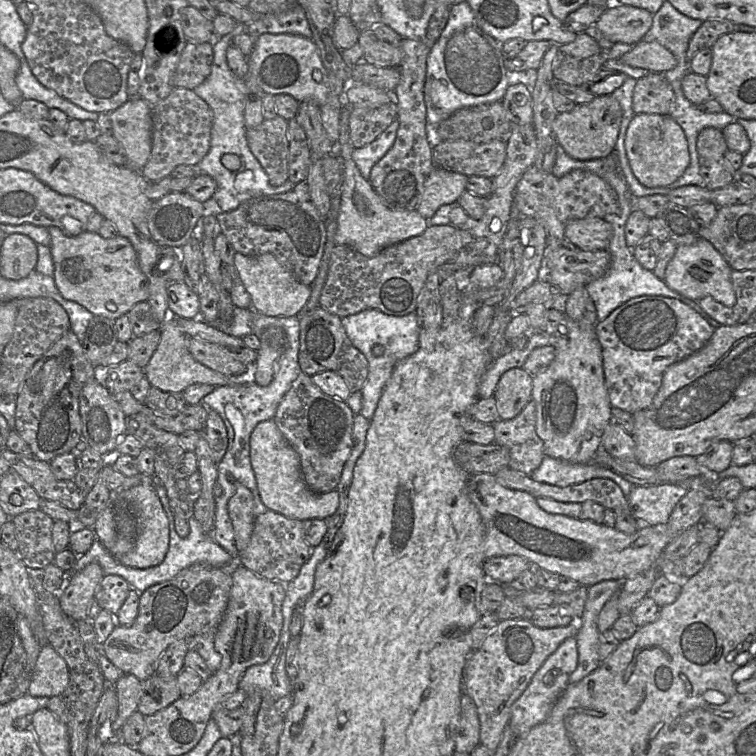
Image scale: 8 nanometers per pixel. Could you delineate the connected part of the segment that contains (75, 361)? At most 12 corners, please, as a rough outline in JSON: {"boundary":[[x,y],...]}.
{"boundary":[[69,330],[27,374],[14,430],[50,462],[81,441],[98,370]]}

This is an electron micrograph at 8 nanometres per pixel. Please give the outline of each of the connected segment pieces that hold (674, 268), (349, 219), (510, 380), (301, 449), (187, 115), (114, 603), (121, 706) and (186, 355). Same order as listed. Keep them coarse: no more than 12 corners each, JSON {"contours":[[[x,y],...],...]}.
{"contours":[[[704,238],[678,245],[664,282],[732,307],[732,268]],[[350,105],[337,147],[334,236],[367,257],[422,234],[428,219],[388,208],[352,159]],[[505,372],[494,393],[499,418],[516,417],[532,399],[533,376]],[[301,372],[274,421],[315,493],[335,490],[354,413]],[[174,88],[152,107],[147,181],[196,166],[209,152],[213,112]],[[104,575],[94,598],[116,614],[130,592],[121,576]],[[121,676],[113,687],[117,716],[111,728],[116,739],[127,718],[138,708],[141,684]],[[177,317],[145,367],[152,387],[182,393],[193,384],[243,383],[201,364]]]}

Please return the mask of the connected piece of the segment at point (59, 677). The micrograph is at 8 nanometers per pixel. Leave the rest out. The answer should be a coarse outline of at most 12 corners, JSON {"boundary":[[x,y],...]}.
{"boundary":[[39,651],[27,693],[54,697],[69,683],[66,662]]}

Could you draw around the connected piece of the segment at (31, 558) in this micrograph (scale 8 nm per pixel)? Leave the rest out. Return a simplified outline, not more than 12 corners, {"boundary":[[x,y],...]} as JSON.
{"boundary":[[41,510],[10,518],[28,569],[53,563],[54,520]]}

